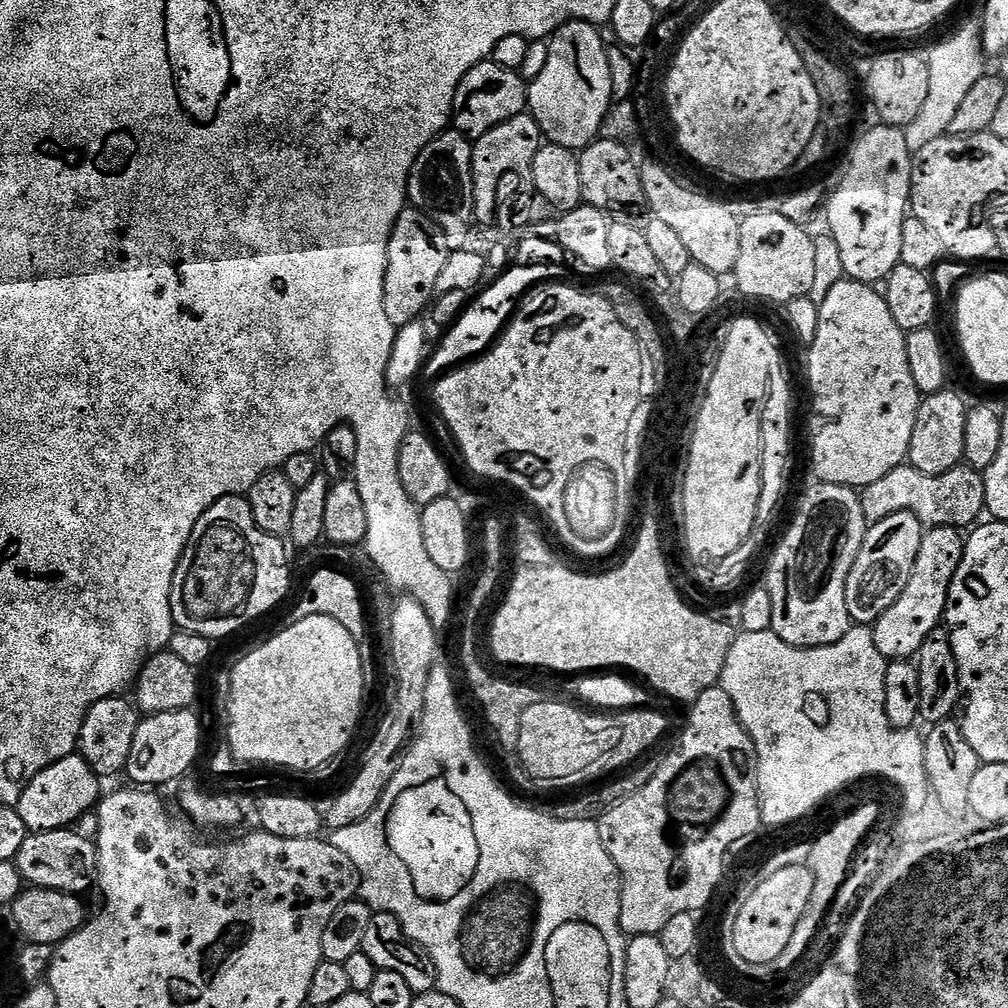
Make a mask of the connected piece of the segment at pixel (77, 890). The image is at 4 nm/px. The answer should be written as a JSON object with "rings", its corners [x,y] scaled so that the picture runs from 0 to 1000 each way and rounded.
{"rings":[[[70,820],[55,821],[45,825],[31,826],[22,843],[18,843],[15,859],[20,865],[20,872],[25,878],[34,881],[62,883],[72,887],[83,887],[87,880],[97,873],[97,850],[94,836],[79,825],[71,825]]]}

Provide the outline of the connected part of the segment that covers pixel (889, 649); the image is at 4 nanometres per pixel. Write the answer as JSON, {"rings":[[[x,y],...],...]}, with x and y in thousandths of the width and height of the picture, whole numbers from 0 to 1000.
{"rings":[[[921,524],[918,527],[915,542],[911,542],[907,569],[903,569],[903,577],[899,577],[895,593],[891,593],[891,597],[887,597],[887,601],[883,601],[883,605],[879,605],[879,609],[875,609],[875,613],[864,620],[867,641],[871,641],[871,649],[875,649],[878,655],[905,655],[921,636],[925,626],[934,622],[942,581],[954,559],[956,537],[957,533],[951,524]]]}

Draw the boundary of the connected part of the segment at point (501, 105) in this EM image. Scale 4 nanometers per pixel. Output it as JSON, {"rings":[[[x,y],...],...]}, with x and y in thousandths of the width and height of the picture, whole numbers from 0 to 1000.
{"rings":[[[487,58],[470,65],[458,77],[450,93],[447,126],[465,137],[480,135],[490,125],[511,115],[521,114],[524,106],[524,83],[515,70],[494,65]]]}

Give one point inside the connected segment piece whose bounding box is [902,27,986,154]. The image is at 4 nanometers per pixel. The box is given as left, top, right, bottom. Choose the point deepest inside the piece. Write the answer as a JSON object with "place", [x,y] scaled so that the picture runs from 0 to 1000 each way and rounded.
{"place":[947,63]}

